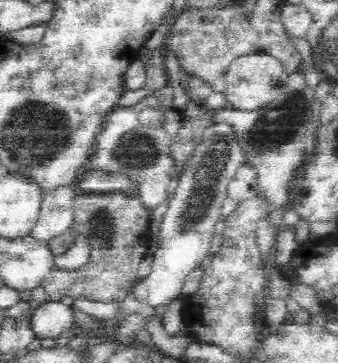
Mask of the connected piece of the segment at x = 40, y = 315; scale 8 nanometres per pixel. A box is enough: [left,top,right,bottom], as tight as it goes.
[29,301,76,339]

